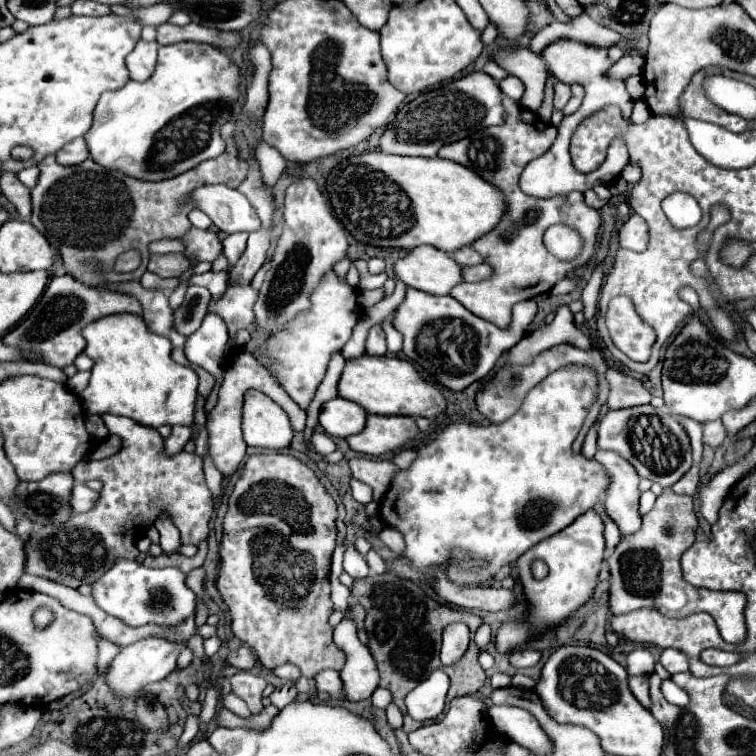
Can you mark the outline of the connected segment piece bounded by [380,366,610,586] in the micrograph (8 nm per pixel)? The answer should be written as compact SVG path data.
M562 366L562 370L548 374L536 388L532 388L526 396L526 404L506 422L480 426L468 420L454 420L444 426L418 448L418 456L410 468L394 472L390 490L382 498L382 520L400 530L406 540L406 548L400 556L416 568L430 568L434 564L444 564L452 548L462 548L476 558L486 558L490 562L488 568L470 574L450 566L446 568L446 578L460 586L486 584L502 566L516 562L526 550L560 532L578 516L600 504L610 486L606 468L592 458L572 452L572 440L578 436L596 398L598 376L594 370L588 366Z

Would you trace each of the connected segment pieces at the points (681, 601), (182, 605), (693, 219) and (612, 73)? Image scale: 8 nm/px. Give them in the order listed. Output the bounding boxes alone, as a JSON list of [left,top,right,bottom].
[[608,488,746,642],[92,558,196,626],[664,194,702,228],[608,56,644,80]]

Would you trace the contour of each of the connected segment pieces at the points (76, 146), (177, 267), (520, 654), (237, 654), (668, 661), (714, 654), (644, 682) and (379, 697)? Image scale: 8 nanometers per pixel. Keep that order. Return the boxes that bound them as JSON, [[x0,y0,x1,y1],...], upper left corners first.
[[56,138,90,166],[148,254,188,278],[510,648,540,668],[226,646,256,670],[660,650,688,674],[702,650,740,666],[630,676,650,708],[370,688,392,710]]

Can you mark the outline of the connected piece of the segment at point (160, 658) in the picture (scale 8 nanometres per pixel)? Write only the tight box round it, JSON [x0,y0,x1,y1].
[106,636,182,696]

